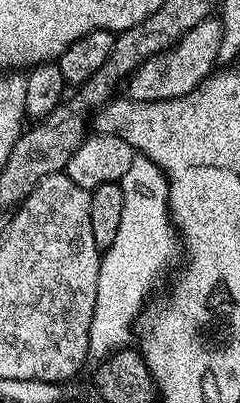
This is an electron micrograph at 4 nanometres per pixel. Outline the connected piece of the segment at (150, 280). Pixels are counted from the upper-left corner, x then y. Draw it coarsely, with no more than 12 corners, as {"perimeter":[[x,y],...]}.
{"perimeter":[[135,154],[101,252],[90,352],[121,351],[179,254],[162,170]]}

